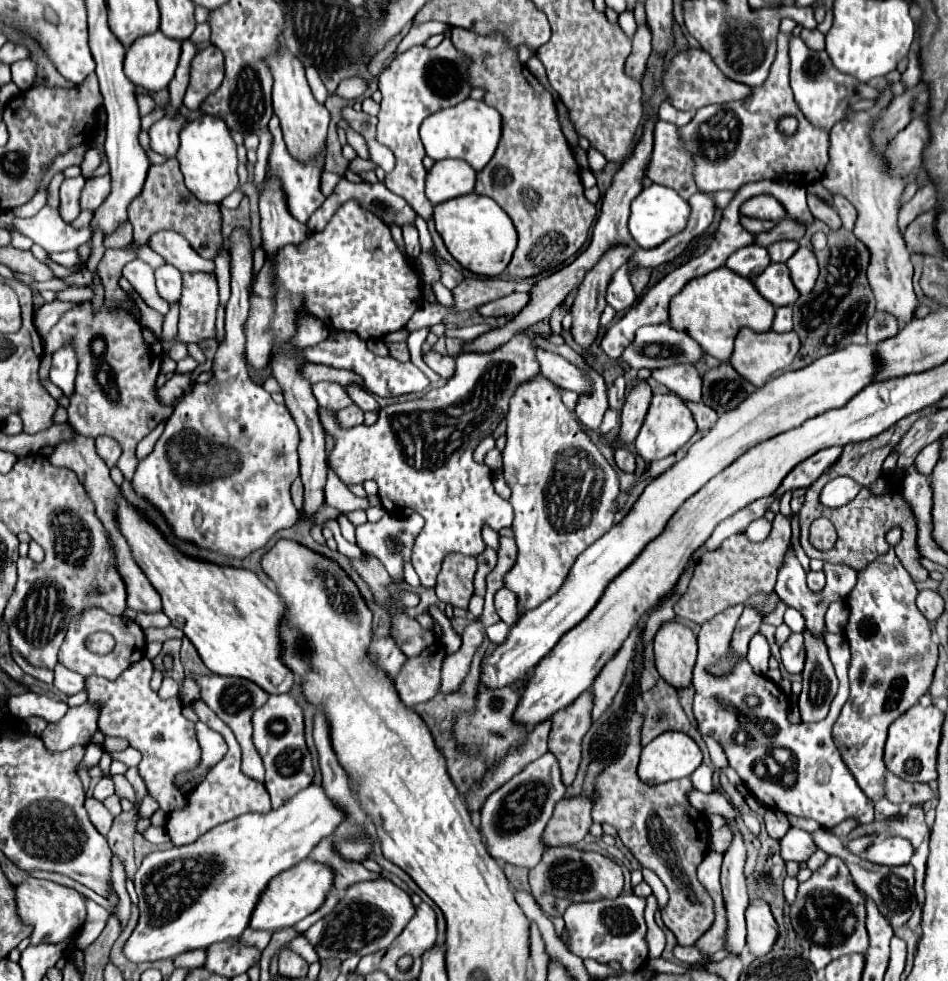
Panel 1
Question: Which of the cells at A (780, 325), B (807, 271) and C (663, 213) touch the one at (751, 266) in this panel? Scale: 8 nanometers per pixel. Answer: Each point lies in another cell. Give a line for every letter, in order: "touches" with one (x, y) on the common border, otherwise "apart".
A: apart
B: apart
C: apart

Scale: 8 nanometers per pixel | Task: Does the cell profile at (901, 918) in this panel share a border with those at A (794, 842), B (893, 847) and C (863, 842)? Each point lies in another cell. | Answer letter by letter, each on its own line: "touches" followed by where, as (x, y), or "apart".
A: touches (814, 841)
B: touches (885, 864)
C: touches (852, 851)

